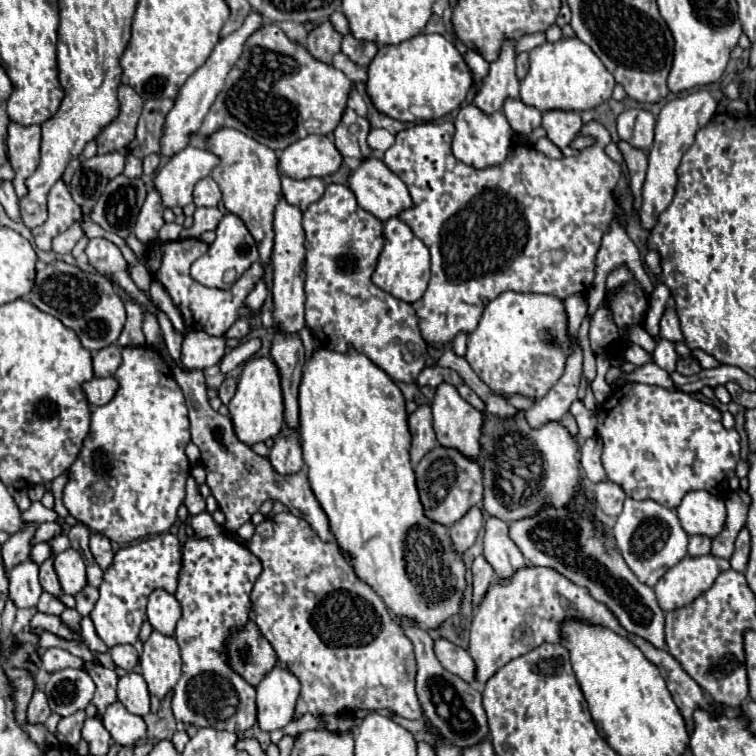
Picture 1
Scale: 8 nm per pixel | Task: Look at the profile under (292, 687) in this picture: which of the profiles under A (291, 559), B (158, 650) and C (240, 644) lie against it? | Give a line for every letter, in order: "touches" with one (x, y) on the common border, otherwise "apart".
A: touches (299, 683)
B: apart
C: touches (265, 675)

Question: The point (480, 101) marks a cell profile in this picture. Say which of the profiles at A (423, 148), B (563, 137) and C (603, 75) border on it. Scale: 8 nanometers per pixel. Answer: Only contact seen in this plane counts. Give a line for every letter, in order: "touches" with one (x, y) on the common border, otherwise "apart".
A: apart
B: apart
C: touches (518, 89)

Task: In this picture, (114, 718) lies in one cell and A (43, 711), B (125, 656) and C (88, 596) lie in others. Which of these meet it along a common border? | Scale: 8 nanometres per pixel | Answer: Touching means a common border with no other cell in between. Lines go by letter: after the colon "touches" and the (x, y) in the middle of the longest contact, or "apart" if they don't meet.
A: apart
B: apart
C: apart

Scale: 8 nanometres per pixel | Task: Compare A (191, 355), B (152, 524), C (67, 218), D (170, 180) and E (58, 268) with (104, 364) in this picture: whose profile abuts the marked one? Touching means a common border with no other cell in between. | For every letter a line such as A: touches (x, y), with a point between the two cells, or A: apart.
A: apart
B: touches (120, 363)
C: apart
D: apart
E: touches (103, 348)

